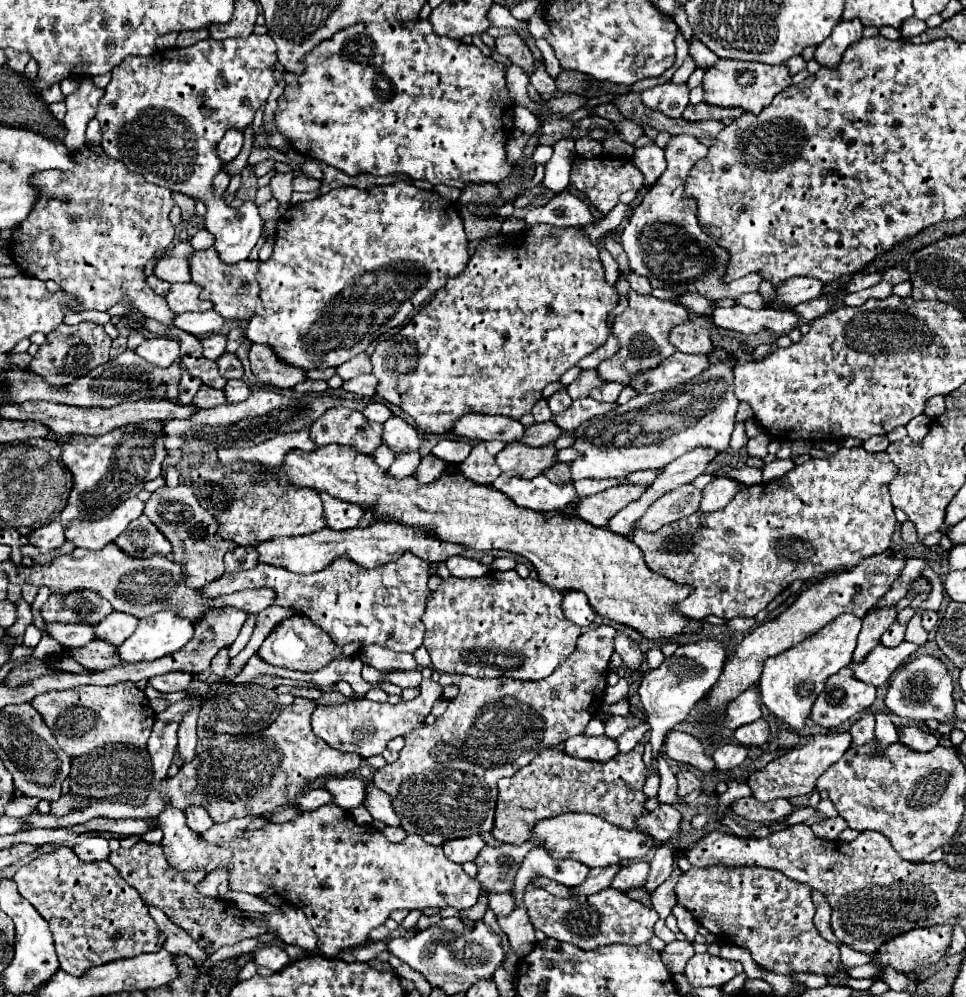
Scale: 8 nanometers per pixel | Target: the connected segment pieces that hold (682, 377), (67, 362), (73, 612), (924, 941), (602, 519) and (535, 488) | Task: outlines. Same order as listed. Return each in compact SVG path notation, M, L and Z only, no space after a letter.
M676 352L660 368L654 368L652 372L644 372L644 376L636 376L630 386L634 386L640 394L652 394L652 392L666 392L670 388L676 388L678 384L684 384L686 380L692 380L700 376L704 370L708 370L710 358L702 354L684 354Z
M80 322L78 326L62 324L60 328L46 336L46 342L40 346L38 354L32 358L28 368L32 368L32 372L48 376L52 384L72 384L72 380L88 374L92 368L106 364L110 360L108 356L110 344L112 344L110 336L98 324L92 322Z
M76 590L68 596L50 594L48 602L42 606L42 618L46 622L62 624L98 624L112 612L112 604L92 590Z
M950 926L916 928L904 932L880 948L878 966L892 966L898 972L914 972L918 962L938 962L950 946Z
M626 484L626 486L612 486L608 490L602 490L598 494L592 496L584 496L578 500L576 504L576 514L594 524L604 528L608 524L608 520L620 512L624 506L628 506L630 502L638 500L642 496L646 486L636 486L636 484Z
M502 472L492 484L496 490L508 494L516 504L532 510L560 510L570 502L576 502L576 488L572 482L556 484L546 476L536 476L532 480L512 476L512 472Z

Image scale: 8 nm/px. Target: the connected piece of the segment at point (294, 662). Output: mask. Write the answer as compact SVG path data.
M290 616L288 620L282 620L264 640L262 648L258 650L258 656L272 664L272 666L280 666L280 668L288 668L288 670L300 670L300 672L316 672L324 666L328 666L332 660L340 658L340 656L350 656L354 654L352 646L336 646L332 644L330 636L326 632L320 632L320 628L316 628L310 620L304 620L302 616Z

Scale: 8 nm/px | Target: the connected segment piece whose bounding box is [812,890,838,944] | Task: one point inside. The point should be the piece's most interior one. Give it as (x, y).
(822, 919)

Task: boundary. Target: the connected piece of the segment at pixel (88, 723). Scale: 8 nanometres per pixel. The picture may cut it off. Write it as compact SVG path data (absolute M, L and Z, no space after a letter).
M120 682L118 686L78 686L62 692L44 692L30 702L46 726L60 738L58 746L70 756L78 758L106 744L132 744L144 748L152 732L156 712L152 710L148 698L134 682Z

